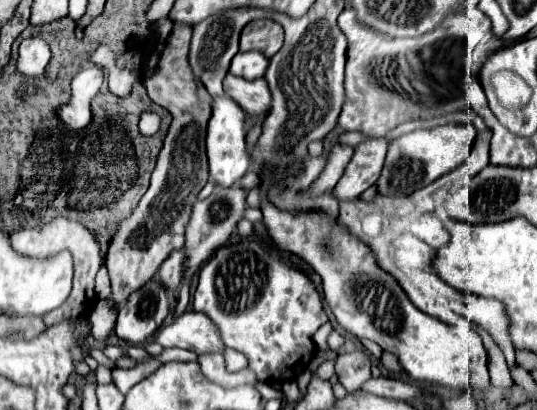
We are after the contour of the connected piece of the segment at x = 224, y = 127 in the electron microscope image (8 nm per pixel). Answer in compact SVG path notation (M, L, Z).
M214 98L212 118L208 122L208 136L206 136L206 156L208 156L208 170L210 178L216 186L234 186L250 168L250 158L246 152L246 124L242 108L230 98Z

